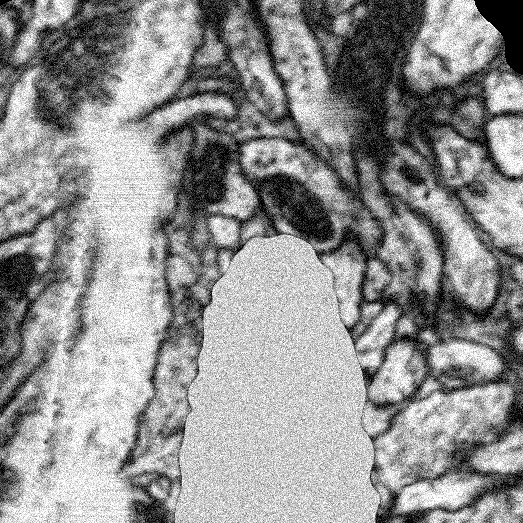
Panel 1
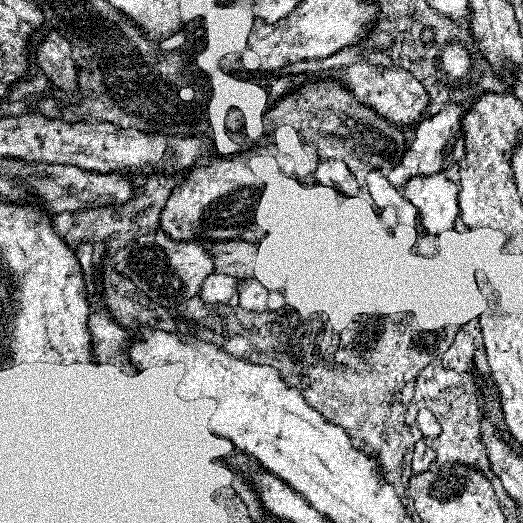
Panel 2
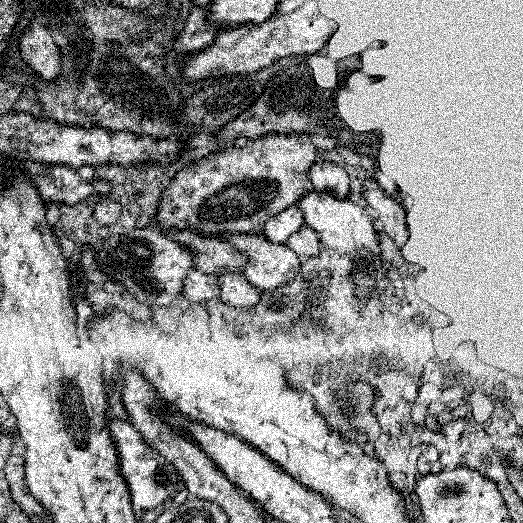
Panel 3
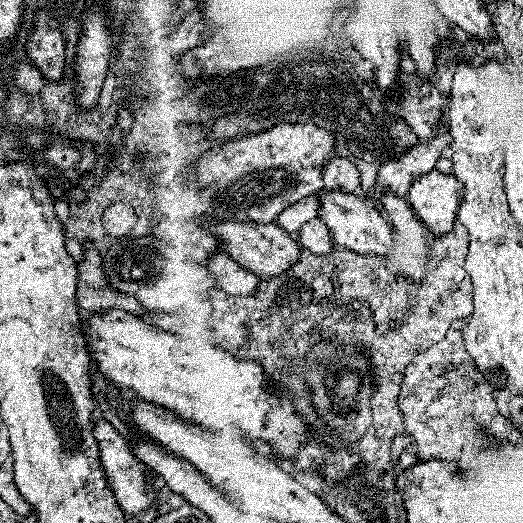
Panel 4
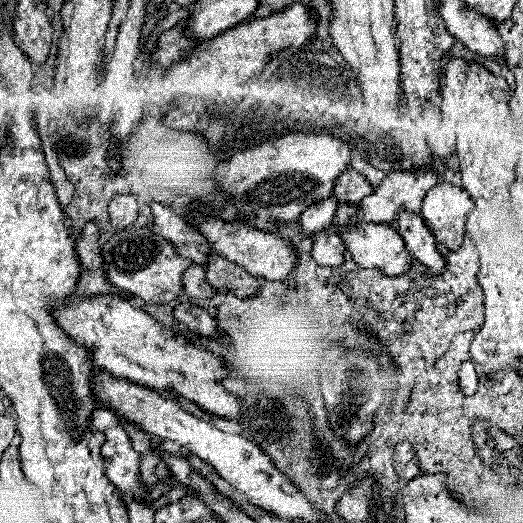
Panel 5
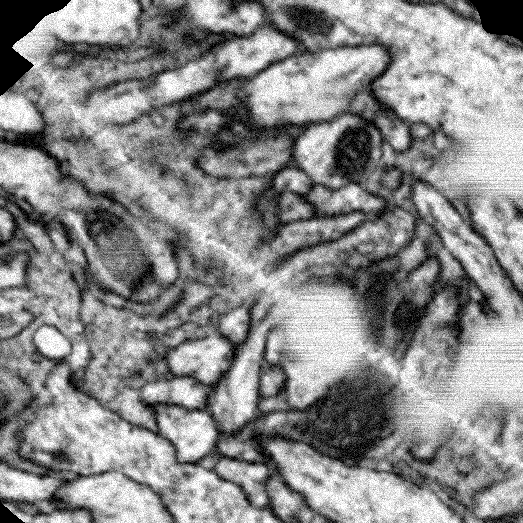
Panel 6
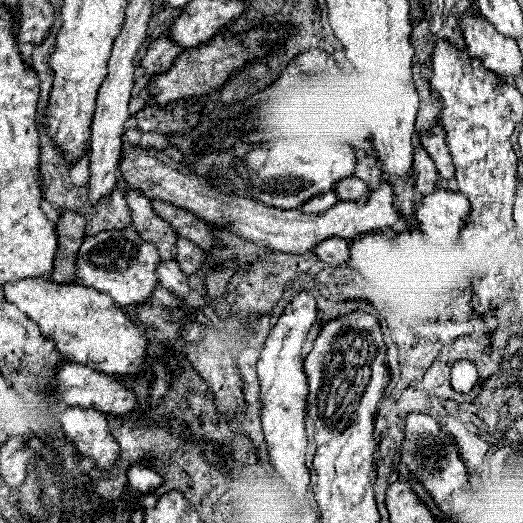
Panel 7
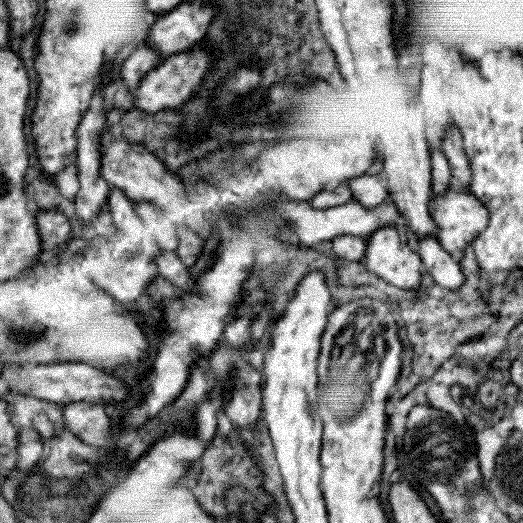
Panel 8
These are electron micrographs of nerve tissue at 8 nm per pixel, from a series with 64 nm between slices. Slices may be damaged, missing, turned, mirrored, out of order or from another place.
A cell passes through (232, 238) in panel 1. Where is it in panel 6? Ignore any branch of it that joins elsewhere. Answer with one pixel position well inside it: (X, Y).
(286, 180)

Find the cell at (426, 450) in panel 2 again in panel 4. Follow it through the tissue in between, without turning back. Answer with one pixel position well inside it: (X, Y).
(408, 459)

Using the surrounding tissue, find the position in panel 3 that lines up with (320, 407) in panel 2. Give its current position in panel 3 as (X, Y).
(330, 408)

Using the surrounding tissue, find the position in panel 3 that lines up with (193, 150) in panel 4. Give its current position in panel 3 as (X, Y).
(187, 157)

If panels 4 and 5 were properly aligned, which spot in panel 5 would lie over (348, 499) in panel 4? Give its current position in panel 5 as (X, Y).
(358, 508)

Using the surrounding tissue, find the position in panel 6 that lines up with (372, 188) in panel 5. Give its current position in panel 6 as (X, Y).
(259, 394)

